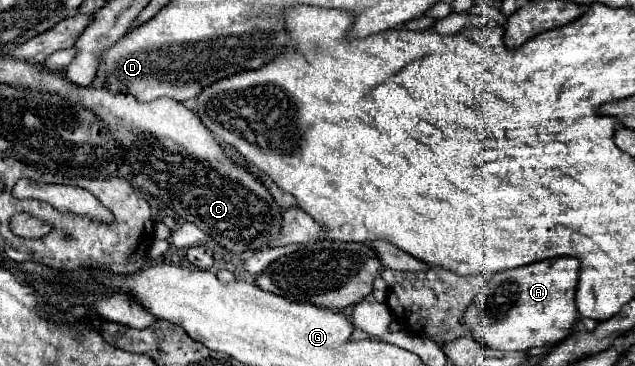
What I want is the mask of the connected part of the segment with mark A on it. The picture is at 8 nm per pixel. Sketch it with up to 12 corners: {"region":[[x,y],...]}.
{"region":[[580,260],[498,272],[466,324],[484,346],[530,350],[578,320]]}

